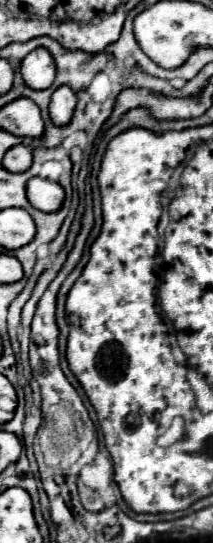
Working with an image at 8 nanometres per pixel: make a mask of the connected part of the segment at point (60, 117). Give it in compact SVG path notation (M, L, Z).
M62 85L54 91L50 99L50 119L54 125L66 125L72 119L76 107L76 95L70 87Z

